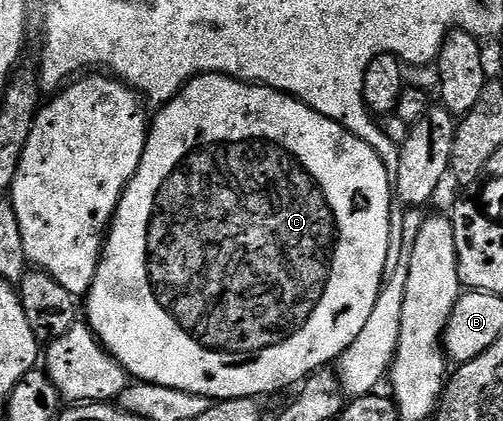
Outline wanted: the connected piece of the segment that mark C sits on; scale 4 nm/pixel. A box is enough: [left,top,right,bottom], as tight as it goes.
[85,74,393,400]

